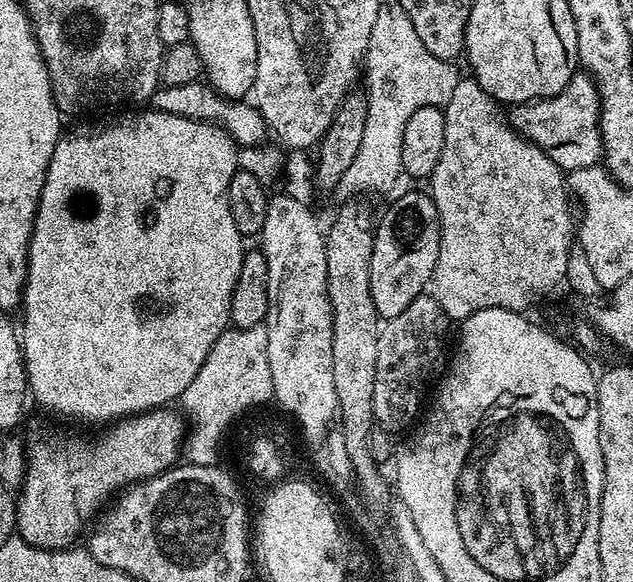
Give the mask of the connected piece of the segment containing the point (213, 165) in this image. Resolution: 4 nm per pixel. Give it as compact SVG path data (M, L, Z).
M154 110L136 112L139 112L136 116L115 120L96 132L60 135L37 206L27 255L27 281L23 287L21 347L30 395L47 412L56 412L71 420L79 420L83 416L85 423L98 426L110 425L125 416L152 412L155 408L170 405L170 400L178 401L182 397L189 382L197 378L197 370L201 370L205 354L213 350L213 342L217 342L219 335L229 327L231 299L237 286L237 274L241 274L245 251L245 237L233 223L233 214L229 214L229 182L237 170L237 145L230 134L214 123Z

